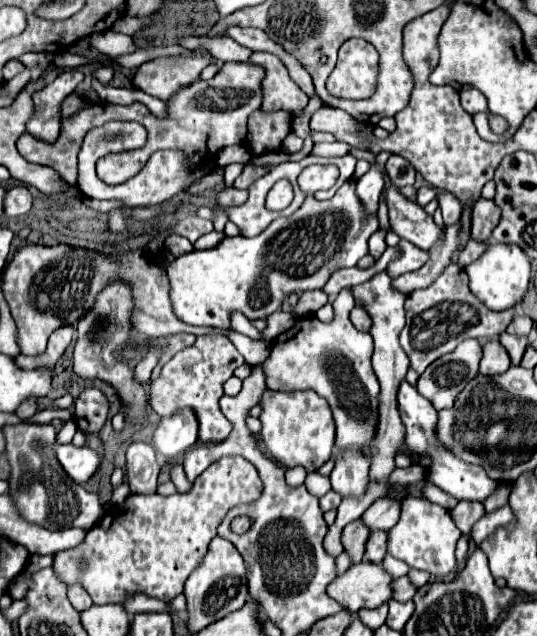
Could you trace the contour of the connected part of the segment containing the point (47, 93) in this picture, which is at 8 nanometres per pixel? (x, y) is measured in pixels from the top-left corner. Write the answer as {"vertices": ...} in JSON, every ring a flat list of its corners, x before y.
{"vertices":[[66,70,58,74,50,84,46,84,42,90,32,94,36,114,28,122,28,132,48,144,54,144,60,134,60,102,72,94,78,84,84,80,84,74,80,70]]}

